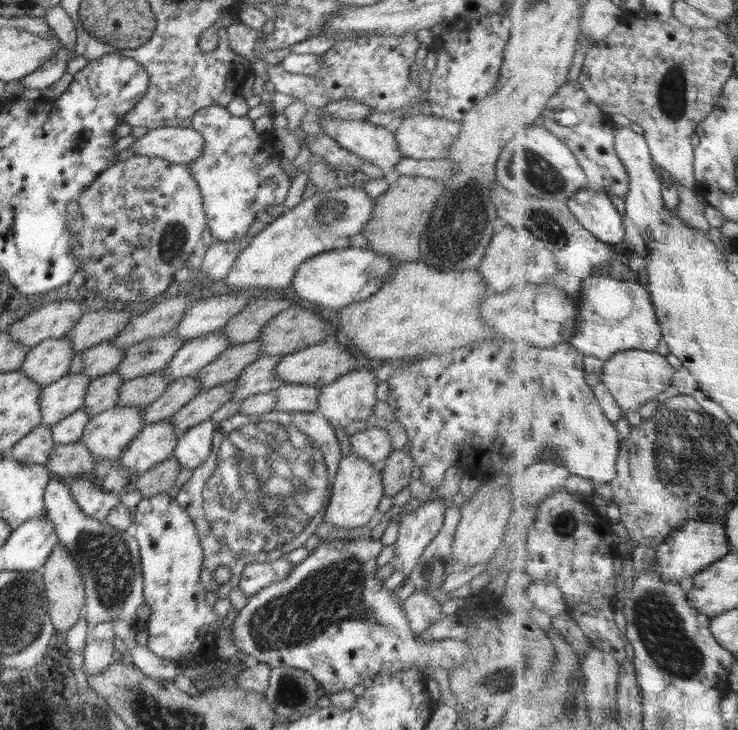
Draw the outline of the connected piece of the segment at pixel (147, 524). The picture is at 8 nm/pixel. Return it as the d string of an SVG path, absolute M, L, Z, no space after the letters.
M169 493L143 497L136 505L133 516L133 536L140 546L140 564L143 578L143 595L146 606L152 610L146 622L148 640L146 646L160 658L173 662L194 662L202 654L202 648L214 646L217 630L223 622L216 615L214 607L206 603L205 588L201 584L201 561L204 551L200 547L200 537L188 513L176 502Z

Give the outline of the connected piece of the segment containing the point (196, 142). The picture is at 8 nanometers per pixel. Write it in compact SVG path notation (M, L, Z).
M191 126L186 127L160 127L148 129L145 135L137 138L132 145L136 155L158 156L170 162L187 166L202 156L204 150L204 139L199 132Z

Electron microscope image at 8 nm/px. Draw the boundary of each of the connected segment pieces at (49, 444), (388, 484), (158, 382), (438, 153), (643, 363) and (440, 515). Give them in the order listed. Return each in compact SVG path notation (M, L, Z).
M40 424L27 436L24 436L8 452L7 456L28 465L40 464L46 467L46 462L48 462L54 446L51 428Z
M407 449L392 451L381 471L384 494L393 497L396 493L402 492L412 480L414 467L413 459L407 453Z
M160 370L146 376L125 379L116 406L145 408L164 394L170 382L171 380Z
M418 112L397 120L392 128L398 150L404 157L446 159L462 125L461 121Z
M632 349L619 352L607 361L603 382L610 387L616 401L625 413L639 412L642 406L657 399L668 388L672 388L676 373L677 369L670 364L670 360L666 356L654 351Z
M424 500L422 505L401 518L394 543L394 558L390 563L395 570L404 572L405 578L419 563L424 550L442 528L446 508L443 500Z

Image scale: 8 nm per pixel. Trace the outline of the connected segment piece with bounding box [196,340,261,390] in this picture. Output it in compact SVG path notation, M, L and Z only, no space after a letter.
M252 341L230 345L216 360L210 361L196 373L201 390L206 390L228 381L234 381L242 371L261 356L261 342Z

